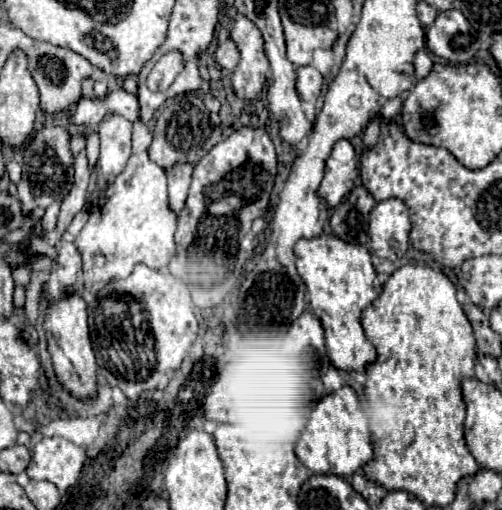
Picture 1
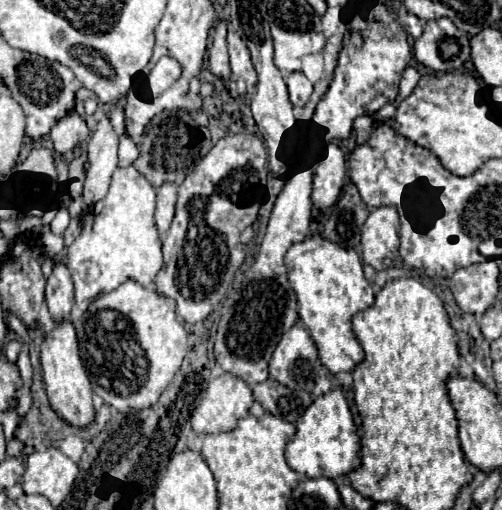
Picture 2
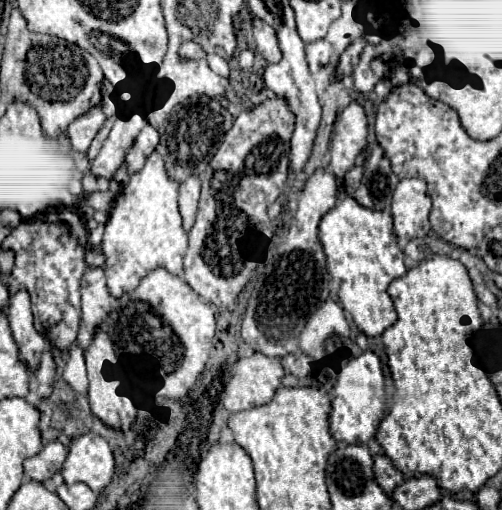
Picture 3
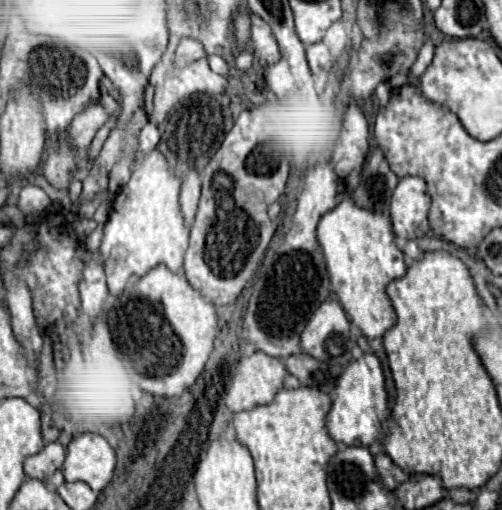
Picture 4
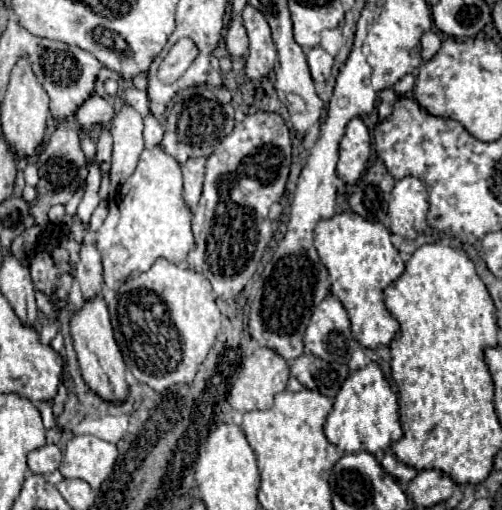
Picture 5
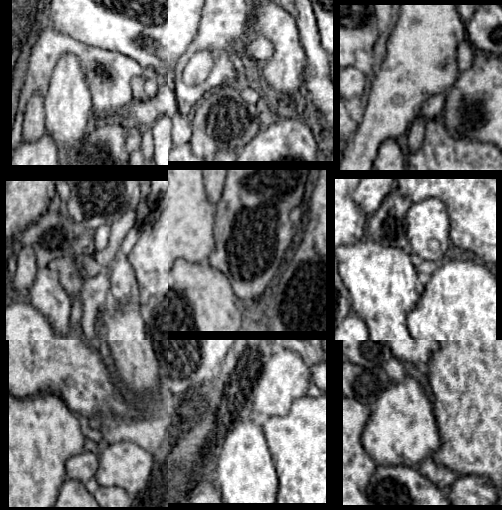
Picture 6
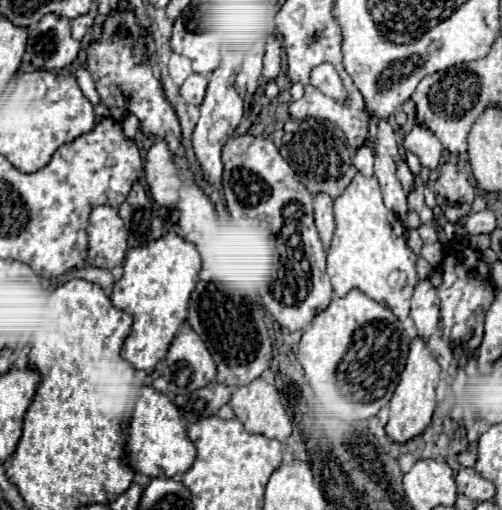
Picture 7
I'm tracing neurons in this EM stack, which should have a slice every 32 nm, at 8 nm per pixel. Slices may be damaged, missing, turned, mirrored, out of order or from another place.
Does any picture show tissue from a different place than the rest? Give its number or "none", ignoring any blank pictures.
none

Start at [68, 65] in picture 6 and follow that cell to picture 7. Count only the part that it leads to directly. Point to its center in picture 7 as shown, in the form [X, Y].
[490, 147]

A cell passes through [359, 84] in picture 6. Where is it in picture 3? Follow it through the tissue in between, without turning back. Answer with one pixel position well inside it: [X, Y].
[319, 55]

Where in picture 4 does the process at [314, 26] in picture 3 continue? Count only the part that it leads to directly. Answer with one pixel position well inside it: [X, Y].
[315, 3]

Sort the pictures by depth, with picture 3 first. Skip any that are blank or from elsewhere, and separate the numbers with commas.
3, 4, 7, 2, 5, 1, 6

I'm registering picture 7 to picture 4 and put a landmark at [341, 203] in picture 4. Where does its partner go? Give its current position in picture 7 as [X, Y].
[174, 233]

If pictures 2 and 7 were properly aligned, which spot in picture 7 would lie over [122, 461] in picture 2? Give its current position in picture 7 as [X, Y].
[358, 469]

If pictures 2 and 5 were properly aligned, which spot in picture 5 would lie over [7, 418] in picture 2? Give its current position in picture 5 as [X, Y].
[44, 405]

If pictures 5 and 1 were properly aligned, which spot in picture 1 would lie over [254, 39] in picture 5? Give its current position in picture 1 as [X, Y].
[246, 52]

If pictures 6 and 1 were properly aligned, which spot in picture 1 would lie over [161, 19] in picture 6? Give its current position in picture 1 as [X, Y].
[114, 19]

